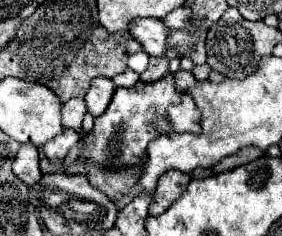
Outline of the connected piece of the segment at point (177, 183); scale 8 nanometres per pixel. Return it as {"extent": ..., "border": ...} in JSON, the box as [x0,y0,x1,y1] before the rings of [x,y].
{"extent":[150,170,192,216],"border":[[[178,170],[166,172],[158,180],[158,188],[156,188],[154,200],[150,204],[150,216],[164,214],[174,204],[174,200],[178,200],[184,194],[190,180],[192,180],[190,174],[184,174],[184,172],[178,172]]]}

